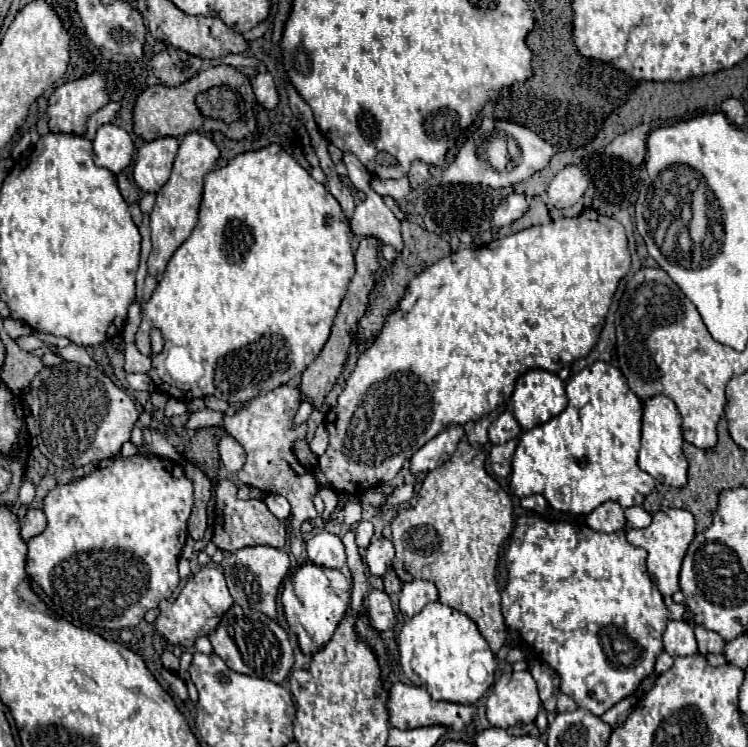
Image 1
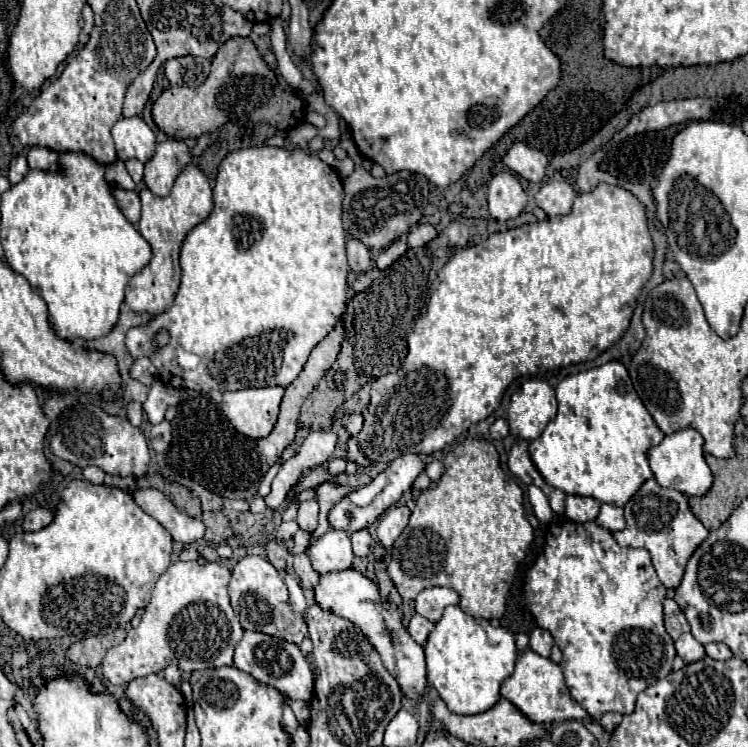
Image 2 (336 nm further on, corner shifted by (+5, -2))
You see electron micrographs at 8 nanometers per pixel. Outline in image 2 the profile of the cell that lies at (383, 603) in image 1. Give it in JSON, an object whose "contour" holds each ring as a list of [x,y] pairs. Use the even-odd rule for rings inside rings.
{"contour":[[[413,615],[411,621],[409,621],[409,625],[407,625],[407,629],[409,629],[411,637],[413,637],[419,645],[423,645],[423,643],[427,641],[429,633],[435,629],[435,623],[431,623],[429,619],[425,619],[425,617],[421,617],[421,615]]]}

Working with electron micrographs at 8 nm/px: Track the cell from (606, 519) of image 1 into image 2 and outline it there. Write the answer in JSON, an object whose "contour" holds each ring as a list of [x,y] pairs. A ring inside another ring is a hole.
{"contour":[[[567,495],[565,499],[565,515],[575,523],[593,521],[599,513],[599,501],[593,497],[581,497],[581,495]]]}

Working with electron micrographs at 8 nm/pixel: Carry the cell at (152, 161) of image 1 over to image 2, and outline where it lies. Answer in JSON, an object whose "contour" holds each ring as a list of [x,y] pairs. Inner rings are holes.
{"contour":[[[167,139],[157,145],[153,159],[145,163],[145,185],[159,197],[169,195],[177,175],[191,163],[191,151],[185,141]]]}

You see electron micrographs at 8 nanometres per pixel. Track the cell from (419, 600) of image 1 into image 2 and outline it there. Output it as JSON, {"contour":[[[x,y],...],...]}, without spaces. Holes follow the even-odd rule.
{"contour":[[[449,587],[423,589],[415,599],[415,611],[429,621],[439,621],[449,605],[459,605],[459,593]]]}

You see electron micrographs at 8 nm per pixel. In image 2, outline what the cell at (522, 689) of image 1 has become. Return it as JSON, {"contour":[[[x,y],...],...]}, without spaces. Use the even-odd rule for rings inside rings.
{"contour":[[[525,649],[519,655],[513,675],[503,681],[501,697],[509,699],[531,721],[537,721],[537,723],[543,723],[543,725],[551,725],[551,723],[559,723],[559,721],[567,721],[567,719],[587,721],[587,713],[571,697],[571,693],[565,685],[561,667],[557,663],[553,663],[549,657],[543,657],[543,655],[539,655],[531,649]]]}

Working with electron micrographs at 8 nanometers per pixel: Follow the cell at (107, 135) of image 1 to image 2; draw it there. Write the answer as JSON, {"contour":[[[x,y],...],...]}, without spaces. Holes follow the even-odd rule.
{"contour":[[[129,117],[117,121],[111,133],[115,139],[117,157],[121,161],[137,157],[141,163],[147,163],[153,157],[157,137],[155,131],[141,117]]]}

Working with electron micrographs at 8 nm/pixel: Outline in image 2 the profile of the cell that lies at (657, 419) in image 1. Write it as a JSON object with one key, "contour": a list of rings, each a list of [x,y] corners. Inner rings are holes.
{"contour":[[[687,427],[681,429],[673,435],[667,435],[657,447],[649,451],[649,465],[651,471],[657,479],[659,485],[663,487],[673,487],[685,495],[705,495],[711,485],[713,485],[713,473],[709,465],[705,463],[705,453],[703,453],[703,437],[699,431]]]}

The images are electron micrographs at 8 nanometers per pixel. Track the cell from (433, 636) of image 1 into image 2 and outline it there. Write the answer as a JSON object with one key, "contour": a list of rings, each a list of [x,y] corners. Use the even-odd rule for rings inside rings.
{"contour":[[[453,605],[435,623],[435,631],[425,645],[425,657],[429,683],[447,707],[459,715],[477,715],[499,701],[501,683],[513,673],[517,661],[517,645],[507,629],[493,627],[487,619],[475,619]]]}

